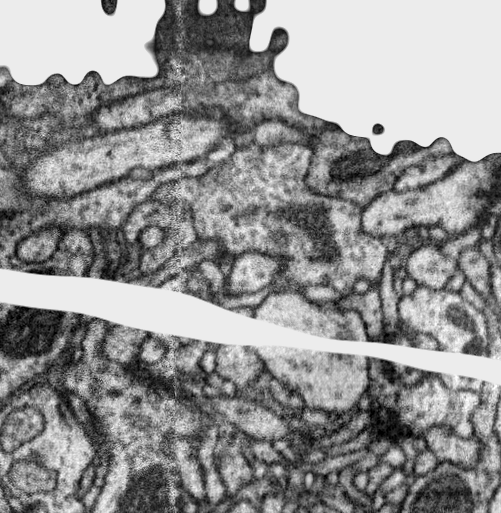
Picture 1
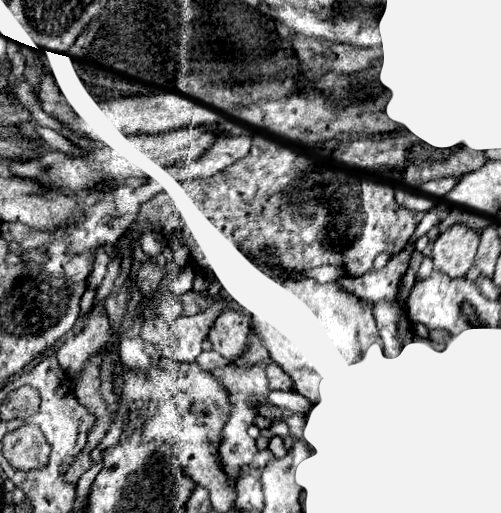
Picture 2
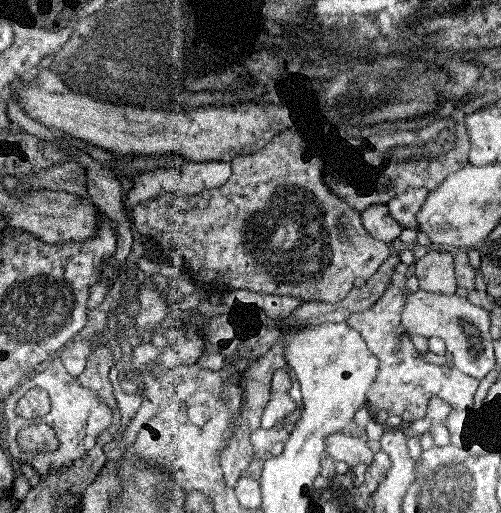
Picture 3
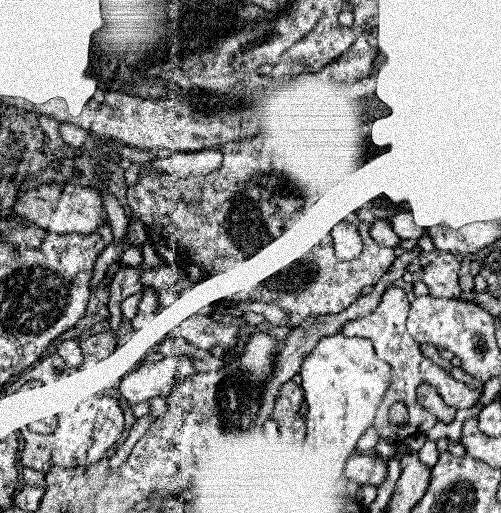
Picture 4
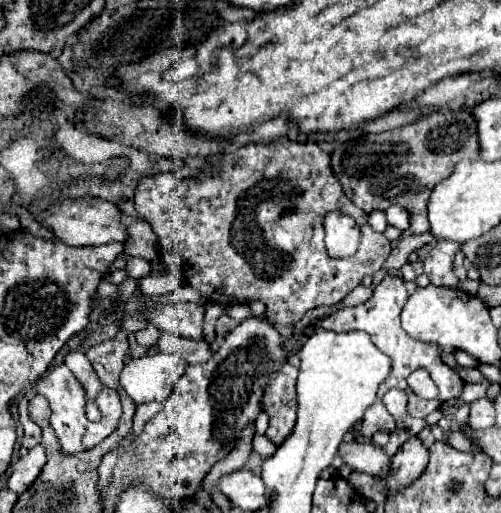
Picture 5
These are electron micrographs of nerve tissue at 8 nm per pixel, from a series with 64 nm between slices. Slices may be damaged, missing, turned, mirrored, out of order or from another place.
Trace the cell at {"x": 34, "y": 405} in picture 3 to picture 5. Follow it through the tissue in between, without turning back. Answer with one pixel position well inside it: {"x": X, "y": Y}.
{"x": 63, "y": 507}

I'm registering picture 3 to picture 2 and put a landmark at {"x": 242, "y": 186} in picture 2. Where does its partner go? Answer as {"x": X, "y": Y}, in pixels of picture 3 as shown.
{"x": 225, "y": 208}

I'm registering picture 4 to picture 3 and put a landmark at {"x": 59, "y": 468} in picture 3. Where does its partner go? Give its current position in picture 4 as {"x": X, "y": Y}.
{"x": 66, "y": 482}

